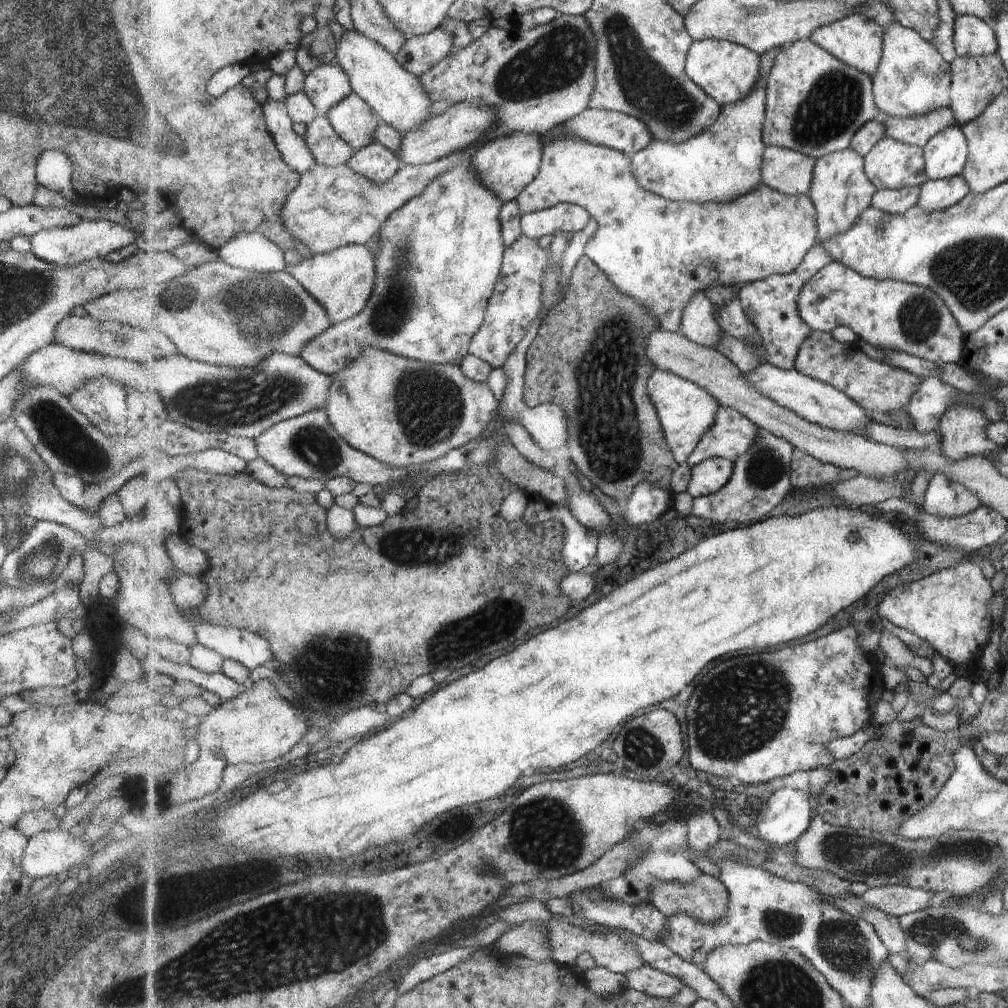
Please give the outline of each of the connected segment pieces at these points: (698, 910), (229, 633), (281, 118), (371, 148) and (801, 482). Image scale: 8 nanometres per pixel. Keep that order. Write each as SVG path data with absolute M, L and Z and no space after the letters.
M701 872L699 878L691 884L683 882L655 882L653 890L649 894L649 902L655 906L656 910L661 912L665 917L675 916L679 912L685 912L701 922L717 922L727 914L729 908L729 892L725 884L719 878Z
M197 622L194 630L200 644L219 652L225 659L241 662L249 671L265 666L275 658L269 642L248 629Z
M268 99L264 104L264 118L269 133L291 168L303 175L318 166L304 138L294 132L294 123L284 102Z
M375 141L355 153L348 166L375 184L387 184L395 179L402 164L391 149Z
M795 449L792 461L792 486L796 489L831 486L831 484L847 482L847 480L853 480L859 476L857 470L841 469L820 462L816 457Z

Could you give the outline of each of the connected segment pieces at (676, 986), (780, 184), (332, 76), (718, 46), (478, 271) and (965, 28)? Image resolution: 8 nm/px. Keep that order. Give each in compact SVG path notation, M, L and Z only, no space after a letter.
M647 964L635 970L627 970L624 975L633 989L645 992L654 998L671 998L681 990L683 983L679 978L664 974Z
M769 146L765 152L764 185L787 196L809 196L817 159L798 151Z
M336 61L310 71L306 78L304 92L317 106L321 116L326 116L333 106L337 106L354 94L348 74Z
M705 39L692 45L686 72L695 84L700 85L721 107L737 104L753 94L763 74L761 55L745 46L727 40Z
M471 160L453 166L445 176L429 184L421 196L415 196L389 216L380 231L383 244L376 260L376 287L369 304L359 316L332 325L301 352L303 360L317 372L331 376L341 372L371 346L428 364L460 366L470 354L473 338L488 316L489 300L496 291L506 252L500 220L504 203L479 180Z
M955 15L953 49L959 57L993 56L998 51L995 30L975 16Z

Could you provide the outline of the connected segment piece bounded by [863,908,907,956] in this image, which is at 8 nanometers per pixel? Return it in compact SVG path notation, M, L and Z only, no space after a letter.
M869 908L863 919L877 930L881 941L887 946L890 954L906 955L907 934L903 930L900 918L889 916L877 908Z

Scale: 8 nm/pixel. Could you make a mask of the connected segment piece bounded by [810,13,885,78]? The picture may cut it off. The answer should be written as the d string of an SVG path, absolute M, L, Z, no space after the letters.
M857 13L819 28L819 30L813 32L810 40L831 52L838 60L844 61L872 78L877 74L884 56L884 28L877 24L875 20L869 20L869 18Z

